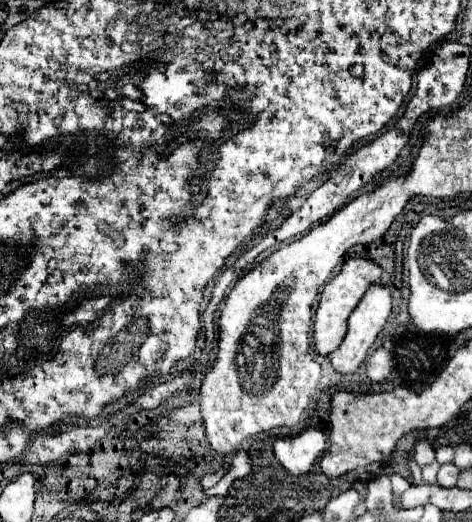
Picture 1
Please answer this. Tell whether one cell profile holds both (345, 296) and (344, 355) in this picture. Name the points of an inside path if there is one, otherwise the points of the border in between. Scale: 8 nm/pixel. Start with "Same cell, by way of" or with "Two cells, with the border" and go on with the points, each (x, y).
Two cells, with the border (329, 355), (331, 352), (335, 352), (342, 344), (348, 330), (349, 316), (371, 286)

